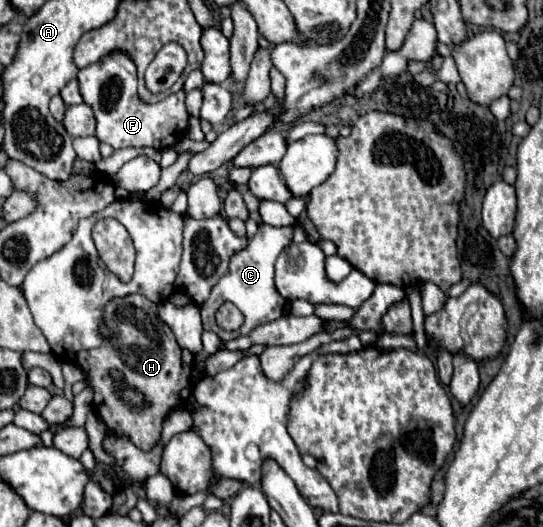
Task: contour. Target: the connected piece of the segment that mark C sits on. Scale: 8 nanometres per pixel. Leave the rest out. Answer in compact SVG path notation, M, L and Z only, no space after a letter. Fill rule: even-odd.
M259 224L257 232L249 240L249 244L229 258L227 274L223 274L219 278L219 282L213 286L209 298L203 302L201 318L203 318L203 328L205 330L215 332L221 340L235 340L239 336L247 336L257 326L273 322L273 320L279 320L283 316L285 300L283 300L283 296L279 296L279 292L277 292L277 288L273 284L273 264L275 264L277 256L281 254L281 250L291 242L291 238L293 238L293 226L277 228L277 226L269 226L269 224ZM225 300L233 302L245 316L243 326L237 332L233 332L233 334L217 332L219 326L215 322L215 312Z

